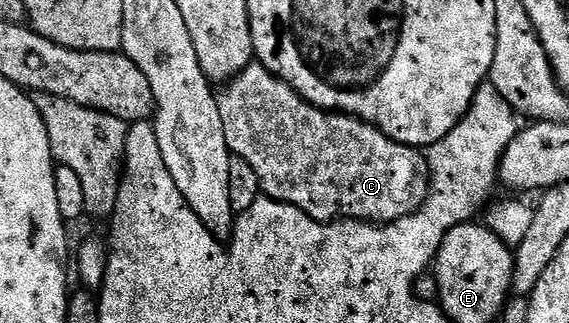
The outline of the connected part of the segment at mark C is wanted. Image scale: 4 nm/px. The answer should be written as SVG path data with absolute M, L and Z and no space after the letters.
M255 60L249 66L245 66L234 78L221 87L217 95L220 108L220 120L224 123L224 140L228 144L231 155L235 158L248 160L252 164L252 172L256 172L256 180L260 180L260 188L265 197L273 198L275 202L292 204L300 208L303 214L312 216L317 222L333 222L335 220L357 220L359 222L395 222L409 214L417 214L430 195L430 176L426 169L426 159L421 149L405 146L396 140L392 140L384 132L380 132L372 124L361 122L359 118L353 118L350 114L340 114L332 110L321 110L313 106L308 100L304 100L283 78L279 78Z

